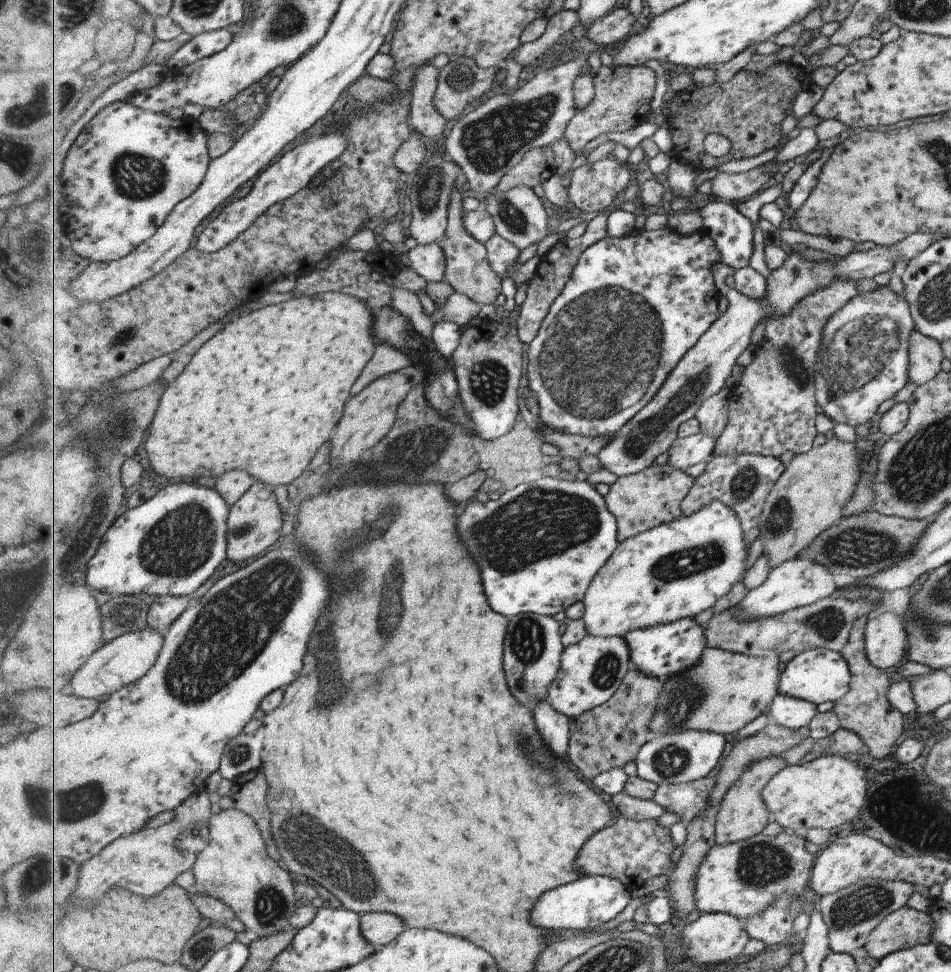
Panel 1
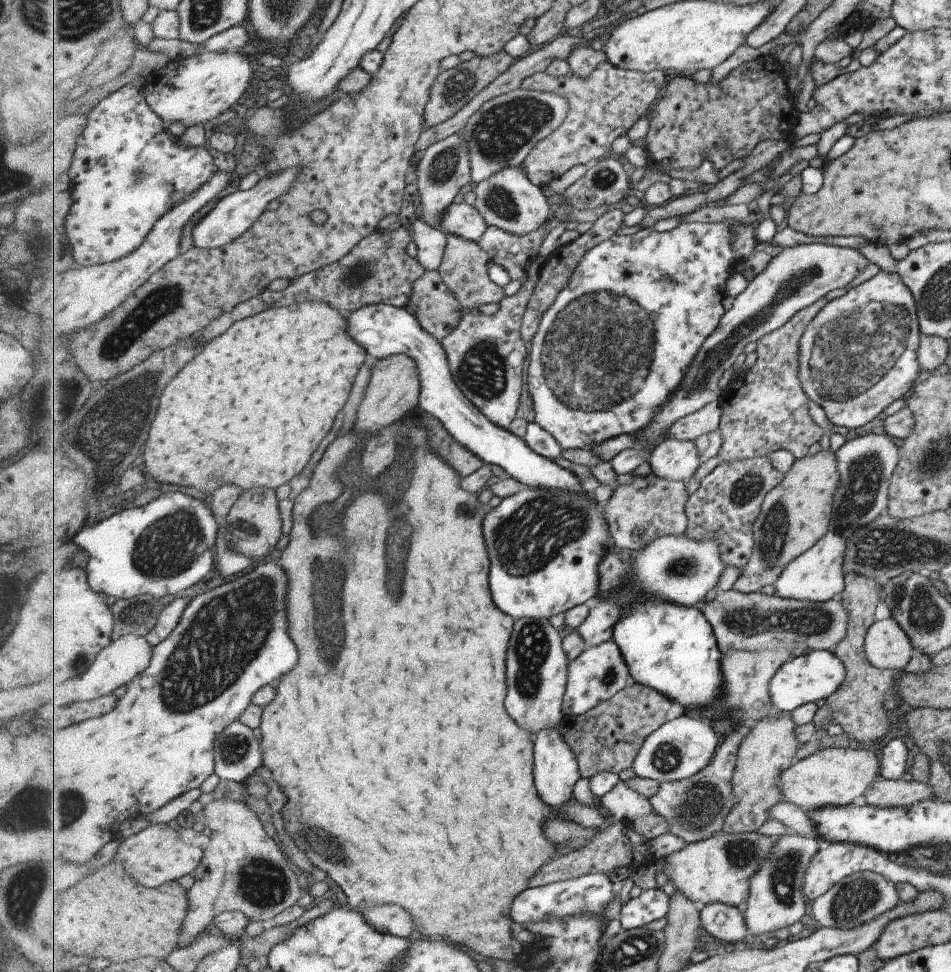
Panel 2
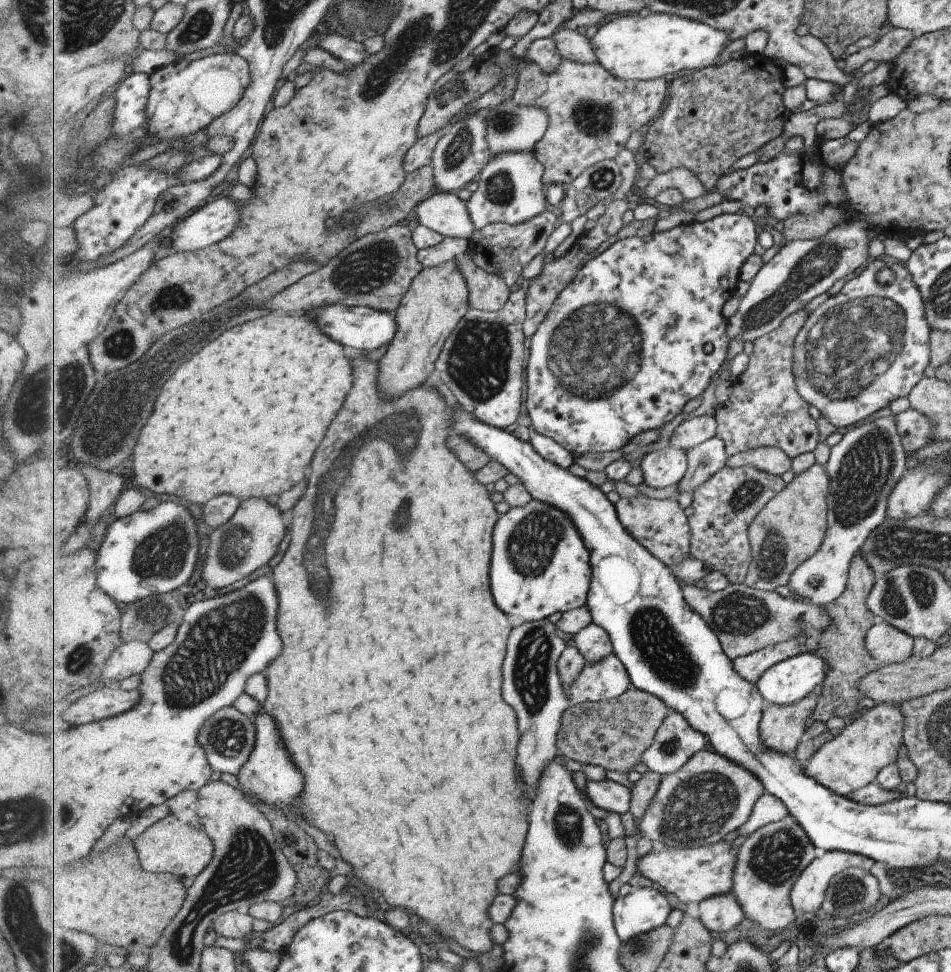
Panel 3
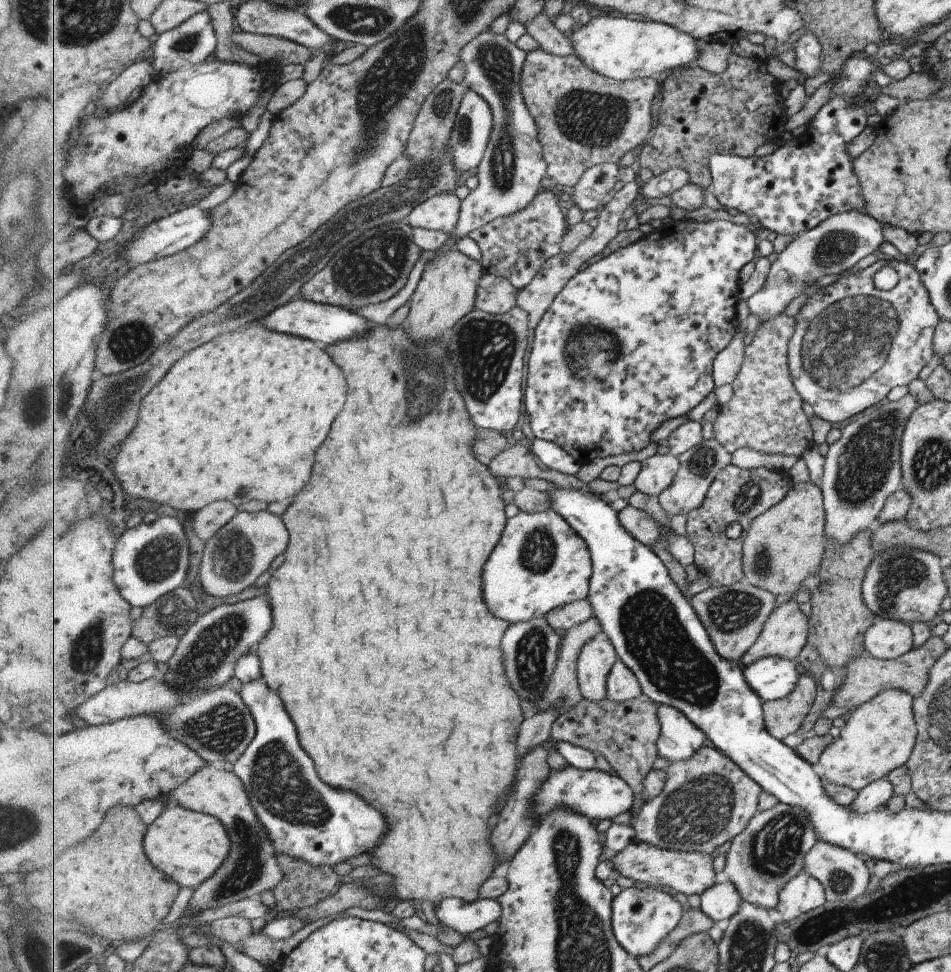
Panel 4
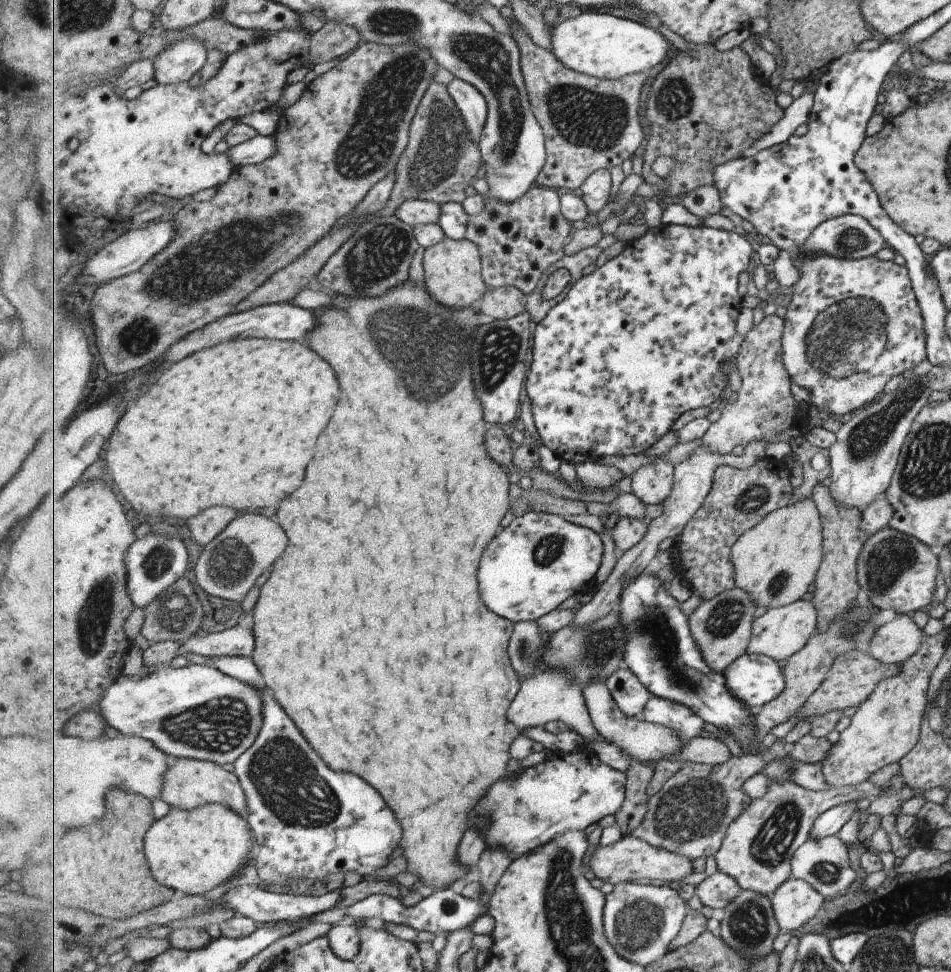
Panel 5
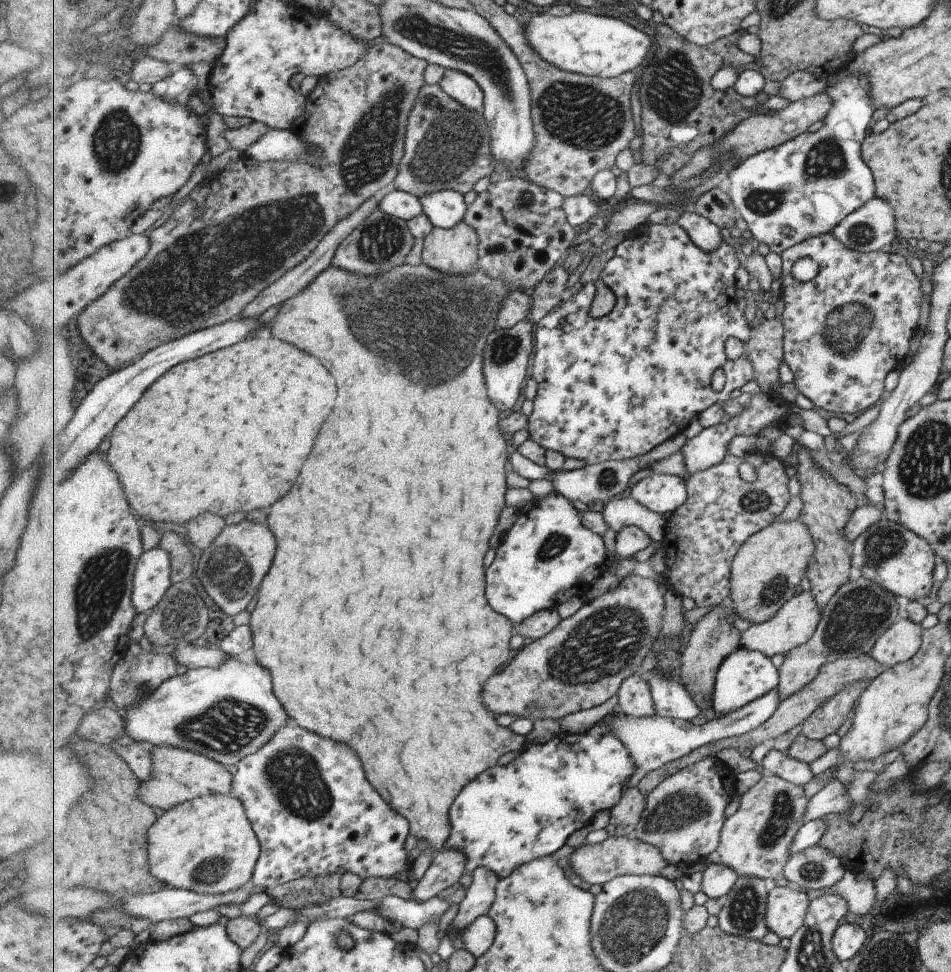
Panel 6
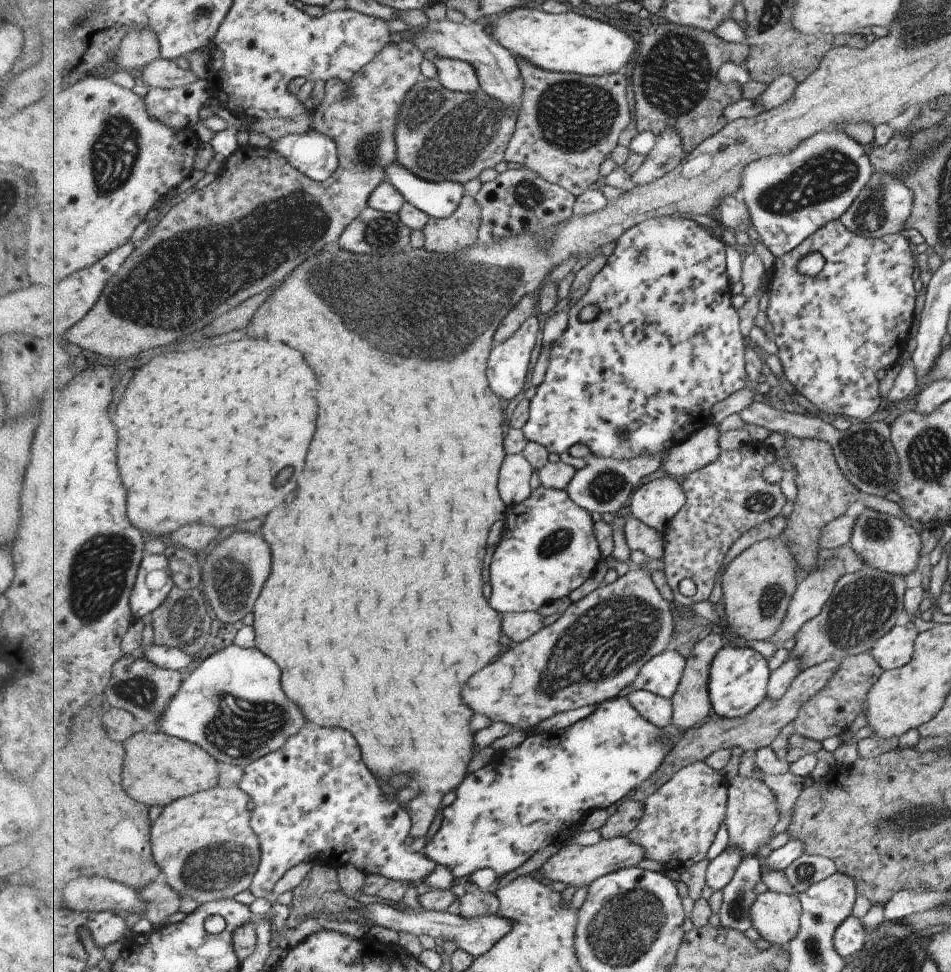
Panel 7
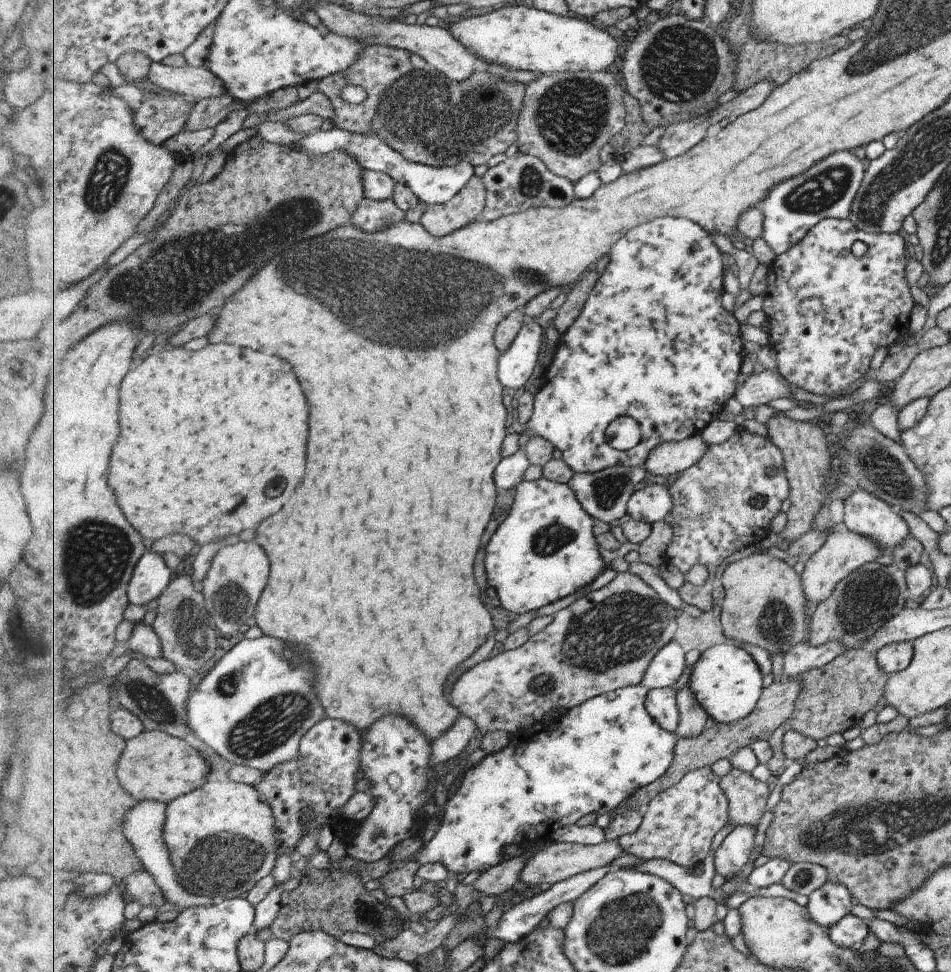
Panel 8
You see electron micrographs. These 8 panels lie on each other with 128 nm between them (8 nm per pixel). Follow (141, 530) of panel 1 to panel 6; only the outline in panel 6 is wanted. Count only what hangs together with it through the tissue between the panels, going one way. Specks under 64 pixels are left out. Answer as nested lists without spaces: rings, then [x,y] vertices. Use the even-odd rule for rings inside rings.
[[[158,546],[143,553],[134,576],[132,603],[137,612],[151,612],[163,600],[173,582],[169,552]]]

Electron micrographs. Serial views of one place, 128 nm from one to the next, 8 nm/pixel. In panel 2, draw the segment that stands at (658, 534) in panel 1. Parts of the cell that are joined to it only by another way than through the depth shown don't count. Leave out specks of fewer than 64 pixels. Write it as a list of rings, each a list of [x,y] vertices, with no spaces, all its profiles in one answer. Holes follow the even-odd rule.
[[[665,535],[648,544],[646,549],[627,552],[634,562],[634,570],[628,584],[616,591],[611,601],[593,600],[593,610],[589,618],[577,629],[585,647],[598,647],[611,640],[614,626],[622,617],[622,604],[634,601],[637,595],[659,597],[687,606],[699,606],[709,590],[715,590],[726,564],[720,555],[720,541],[694,541],[687,535]]]

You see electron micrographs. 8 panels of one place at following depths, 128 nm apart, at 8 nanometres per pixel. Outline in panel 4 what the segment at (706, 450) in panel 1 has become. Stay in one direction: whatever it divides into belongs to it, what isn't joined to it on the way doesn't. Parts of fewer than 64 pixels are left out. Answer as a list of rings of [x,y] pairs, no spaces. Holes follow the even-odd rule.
[[[673,453],[655,454],[642,462],[642,469],[634,482],[642,494],[659,497],[674,484],[681,462]]]

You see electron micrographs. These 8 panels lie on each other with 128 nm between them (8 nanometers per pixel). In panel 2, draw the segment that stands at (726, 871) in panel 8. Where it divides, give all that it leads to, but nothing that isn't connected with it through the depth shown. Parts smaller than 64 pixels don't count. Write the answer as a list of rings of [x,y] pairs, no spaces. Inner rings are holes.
[[[716,902],[701,907],[702,928],[713,938],[733,944],[743,939],[750,939],[747,935],[746,913],[743,908]]]

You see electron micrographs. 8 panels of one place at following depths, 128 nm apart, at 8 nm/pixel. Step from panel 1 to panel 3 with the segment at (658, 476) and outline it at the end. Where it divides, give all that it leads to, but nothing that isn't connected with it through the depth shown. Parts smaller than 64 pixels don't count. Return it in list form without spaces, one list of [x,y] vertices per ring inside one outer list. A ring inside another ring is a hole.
[[[644,495],[635,498],[623,497],[614,505],[623,528],[655,558],[675,568],[691,556],[692,529],[688,520],[688,510],[683,510],[675,498],[655,500]]]

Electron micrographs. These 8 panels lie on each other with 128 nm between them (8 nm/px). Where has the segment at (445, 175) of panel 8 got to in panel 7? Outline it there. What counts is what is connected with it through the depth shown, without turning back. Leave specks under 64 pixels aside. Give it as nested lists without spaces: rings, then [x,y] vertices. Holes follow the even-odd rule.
[[[315,130],[273,139],[268,147],[301,170],[307,178],[319,182],[331,178],[339,164],[335,140]],[[398,161],[389,166],[387,177],[410,204],[439,220],[453,216],[465,194],[465,188],[459,182],[429,182],[403,168]]]

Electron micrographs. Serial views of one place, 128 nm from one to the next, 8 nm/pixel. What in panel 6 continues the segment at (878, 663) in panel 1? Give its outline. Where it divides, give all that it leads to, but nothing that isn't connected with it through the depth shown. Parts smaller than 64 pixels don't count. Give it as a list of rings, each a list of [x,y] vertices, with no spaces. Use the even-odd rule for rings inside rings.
[[[897,618],[873,644],[870,658],[886,669],[909,660],[921,644],[922,628],[910,619]]]

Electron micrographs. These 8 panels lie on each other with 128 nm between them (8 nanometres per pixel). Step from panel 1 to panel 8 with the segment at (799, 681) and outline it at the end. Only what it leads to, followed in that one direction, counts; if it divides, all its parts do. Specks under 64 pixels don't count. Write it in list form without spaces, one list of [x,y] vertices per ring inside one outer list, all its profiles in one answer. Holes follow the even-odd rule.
[[[727,642],[701,652],[693,665],[689,682],[693,694],[709,716],[717,723],[728,725],[747,718],[755,710],[762,698],[765,678],[747,650]]]

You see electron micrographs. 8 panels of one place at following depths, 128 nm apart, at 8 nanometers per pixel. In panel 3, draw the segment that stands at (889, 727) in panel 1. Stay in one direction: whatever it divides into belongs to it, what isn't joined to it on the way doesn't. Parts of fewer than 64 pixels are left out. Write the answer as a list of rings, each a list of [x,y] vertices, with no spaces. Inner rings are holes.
[[[859,551],[855,552],[850,562],[847,576],[846,590],[838,599],[824,606],[829,612],[831,626],[816,636],[817,648],[811,650],[815,656],[827,660],[827,676],[821,684],[821,694],[816,697],[816,705],[811,719],[816,722],[825,722],[832,717],[840,717],[847,723],[853,722],[863,710],[857,707],[858,701],[865,698],[857,690],[857,684],[865,674],[873,672],[878,663],[866,652],[866,632],[875,623],[876,617],[866,605],[866,598],[874,587],[875,574],[867,566]]]

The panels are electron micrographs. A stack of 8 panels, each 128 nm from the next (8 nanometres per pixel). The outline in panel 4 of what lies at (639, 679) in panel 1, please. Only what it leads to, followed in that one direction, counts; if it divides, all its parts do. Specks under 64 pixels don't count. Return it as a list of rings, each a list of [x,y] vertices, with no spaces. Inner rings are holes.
[[[582,696],[577,706],[569,708],[557,718],[551,728],[551,739],[569,742],[603,756],[606,765],[612,767],[634,789],[635,804],[630,811],[631,822],[634,822],[646,804],[643,780],[653,770],[653,764],[659,758],[657,742],[660,730],[658,703],[646,703],[639,698],[623,703],[615,703],[608,698],[593,702]]]

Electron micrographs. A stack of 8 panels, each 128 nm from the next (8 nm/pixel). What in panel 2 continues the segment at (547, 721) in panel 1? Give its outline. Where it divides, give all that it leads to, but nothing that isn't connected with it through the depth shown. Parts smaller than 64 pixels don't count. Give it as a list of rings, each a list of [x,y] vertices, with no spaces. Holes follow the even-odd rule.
[[[560,727],[555,729],[543,729],[534,737],[535,746],[535,782],[539,788],[539,794],[543,796],[543,802],[549,805],[553,811],[563,811],[574,802],[573,792],[575,784],[582,777],[580,766],[570,745],[560,733]]]

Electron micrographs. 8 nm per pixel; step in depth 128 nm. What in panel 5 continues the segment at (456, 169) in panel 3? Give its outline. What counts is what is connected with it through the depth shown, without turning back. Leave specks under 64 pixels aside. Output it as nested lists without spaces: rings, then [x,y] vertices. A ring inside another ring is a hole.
[[[455,78],[448,86],[469,130],[467,134],[473,142],[481,142],[489,114],[485,96],[473,84],[459,78]]]

